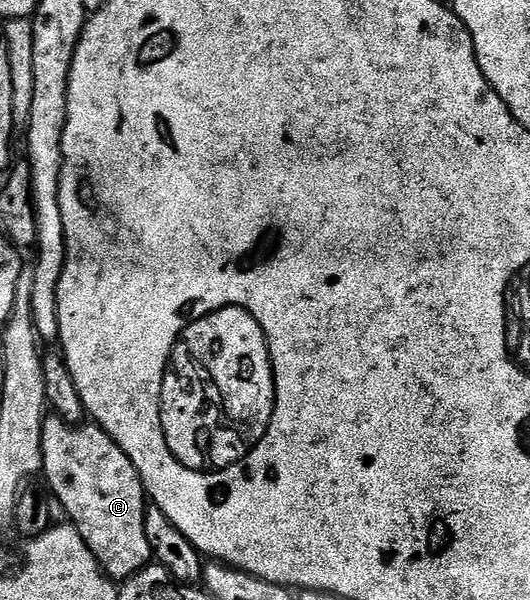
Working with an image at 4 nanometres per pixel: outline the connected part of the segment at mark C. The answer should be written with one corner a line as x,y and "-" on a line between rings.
57,417
43,422
41,474
46,475
49,494
56,503
58,498
70,518
67,520
84,537
104,574
115,581
125,581
152,559
144,533
148,496
128,453
104,429
86,426
65,423

